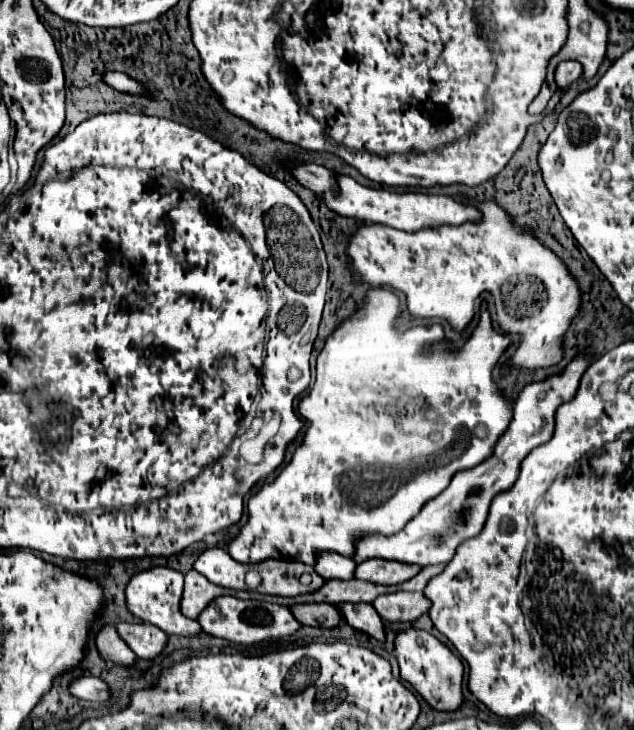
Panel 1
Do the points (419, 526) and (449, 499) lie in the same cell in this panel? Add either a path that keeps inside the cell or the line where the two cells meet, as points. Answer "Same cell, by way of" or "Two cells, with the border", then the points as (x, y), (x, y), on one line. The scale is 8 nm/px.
Same cell, by way of (432, 509)

